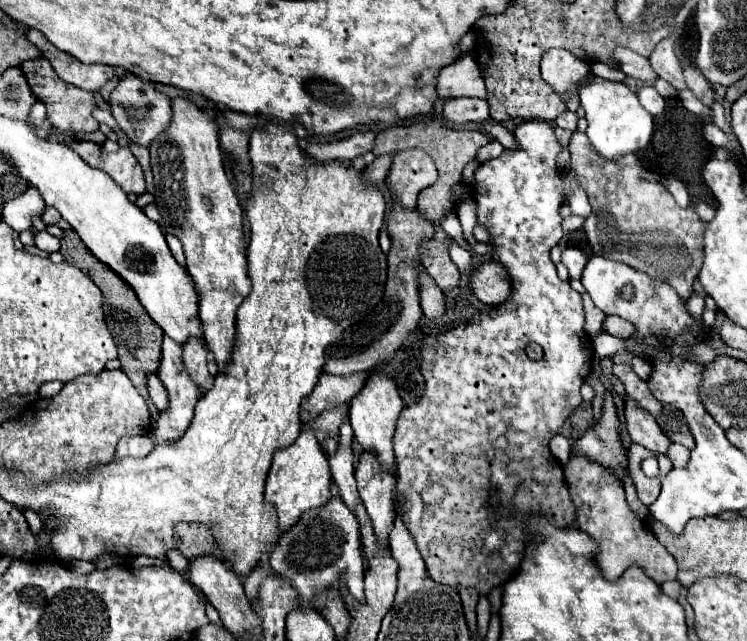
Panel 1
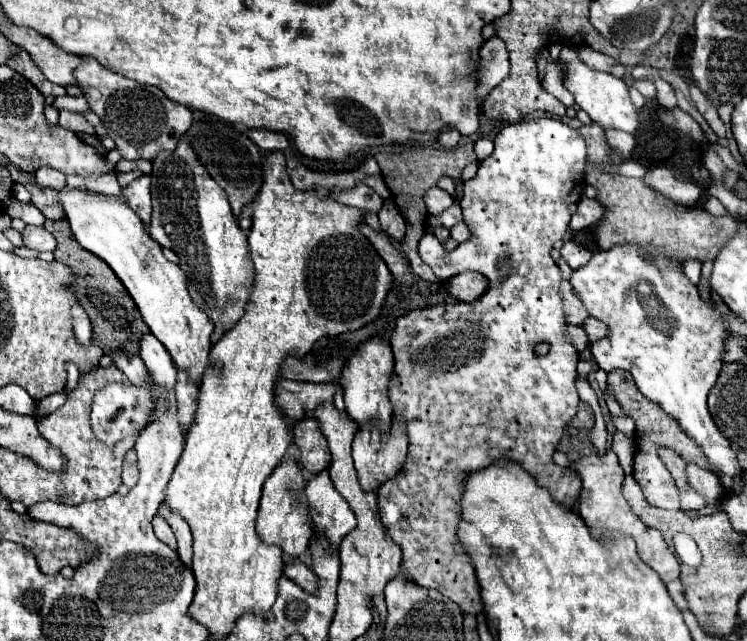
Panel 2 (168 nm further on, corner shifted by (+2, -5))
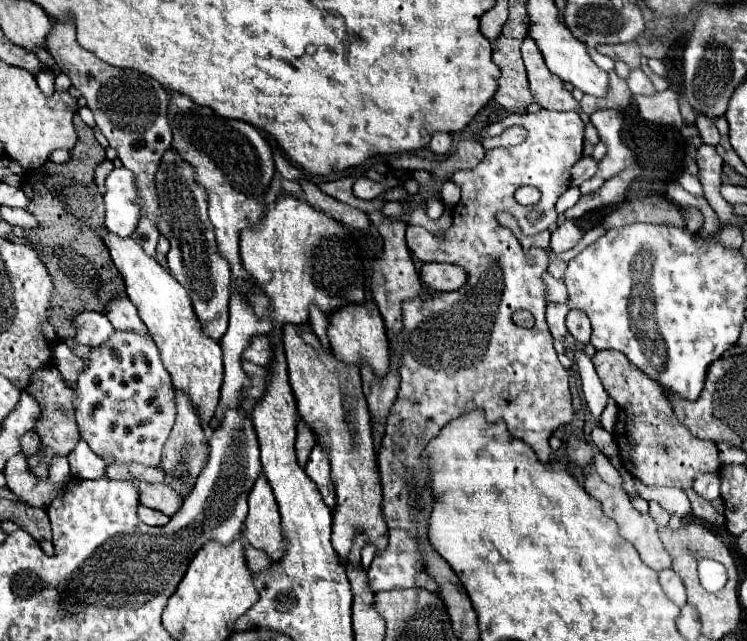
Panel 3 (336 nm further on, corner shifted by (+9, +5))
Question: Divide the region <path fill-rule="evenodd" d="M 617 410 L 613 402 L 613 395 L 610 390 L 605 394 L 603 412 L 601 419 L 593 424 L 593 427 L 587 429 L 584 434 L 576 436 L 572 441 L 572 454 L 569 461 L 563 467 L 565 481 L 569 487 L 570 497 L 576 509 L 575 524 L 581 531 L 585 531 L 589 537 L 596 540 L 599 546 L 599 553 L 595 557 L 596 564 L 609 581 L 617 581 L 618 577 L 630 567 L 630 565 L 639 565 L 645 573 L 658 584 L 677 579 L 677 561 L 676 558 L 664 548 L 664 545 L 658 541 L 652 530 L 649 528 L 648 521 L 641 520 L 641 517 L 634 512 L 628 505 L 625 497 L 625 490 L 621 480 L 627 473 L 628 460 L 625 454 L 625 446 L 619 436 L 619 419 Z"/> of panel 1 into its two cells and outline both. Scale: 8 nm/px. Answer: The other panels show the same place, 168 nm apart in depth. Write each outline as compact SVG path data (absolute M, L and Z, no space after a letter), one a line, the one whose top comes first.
M610 390L605 394L601 419L587 429L584 434L576 436L572 441L572 453L585 455L592 461L597 461L607 472L619 480L627 473L628 460L625 446L619 436L619 419Z
M573 453L564 465L563 473L576 509L575 524L596 540L599 546L599 553L595 557L596 564L606 579L617 581L633 564L642 567L658 584L677 579L676 558L658 541L649 528L648 521L641 520L629 507L623 483L616 475L607 472L597 461Z

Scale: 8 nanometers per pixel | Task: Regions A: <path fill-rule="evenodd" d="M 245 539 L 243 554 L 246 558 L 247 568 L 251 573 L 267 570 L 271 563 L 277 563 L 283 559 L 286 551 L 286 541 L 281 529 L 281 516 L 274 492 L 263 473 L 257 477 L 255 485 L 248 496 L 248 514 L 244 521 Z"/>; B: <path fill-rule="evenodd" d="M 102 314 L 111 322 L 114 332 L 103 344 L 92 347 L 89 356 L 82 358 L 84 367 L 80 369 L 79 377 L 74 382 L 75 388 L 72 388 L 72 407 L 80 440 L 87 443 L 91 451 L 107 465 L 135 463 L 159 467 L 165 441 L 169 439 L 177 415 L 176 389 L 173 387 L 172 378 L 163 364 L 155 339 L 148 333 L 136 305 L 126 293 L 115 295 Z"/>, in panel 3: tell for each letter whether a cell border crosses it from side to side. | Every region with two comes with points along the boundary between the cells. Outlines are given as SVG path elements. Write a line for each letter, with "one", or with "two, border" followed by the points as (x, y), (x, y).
A: two, border (245, 542), (247, 541), (254, 547), (261, 549), (272, 562)
B: two, border (114, 329), (133, 329), (147, 333)

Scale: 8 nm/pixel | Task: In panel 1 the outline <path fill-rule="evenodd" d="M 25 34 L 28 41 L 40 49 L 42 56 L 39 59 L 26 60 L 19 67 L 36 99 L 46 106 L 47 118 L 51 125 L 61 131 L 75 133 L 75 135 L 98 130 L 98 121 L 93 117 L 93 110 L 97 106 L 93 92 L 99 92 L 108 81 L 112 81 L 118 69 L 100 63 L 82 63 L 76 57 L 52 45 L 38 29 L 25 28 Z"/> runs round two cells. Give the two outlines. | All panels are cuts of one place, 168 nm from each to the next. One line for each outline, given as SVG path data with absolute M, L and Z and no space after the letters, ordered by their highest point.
M25 28L28 41L40 49L42 56L50 61L52 68L62 81L83 91L99 92L108 81L116 77L118 69L100 63L86 64L69 53L52 45L38 29Z
M40 56L39 59L26 60L19 67L21 67L36 99L46 106L47 118L53 127L75 133L75 135L91 133L99 129L98 121L93 117L93 110L97 106L94 102L93 92L83 91L62 81L56 75L50 61L43 56Z

